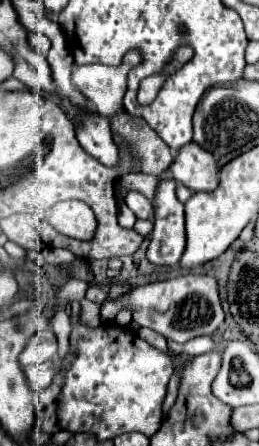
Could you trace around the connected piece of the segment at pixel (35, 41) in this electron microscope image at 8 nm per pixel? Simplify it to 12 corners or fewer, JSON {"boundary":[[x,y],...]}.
{"boundary":[[30,33],[30,45],[42,55],[48,53],[48,37]]}

